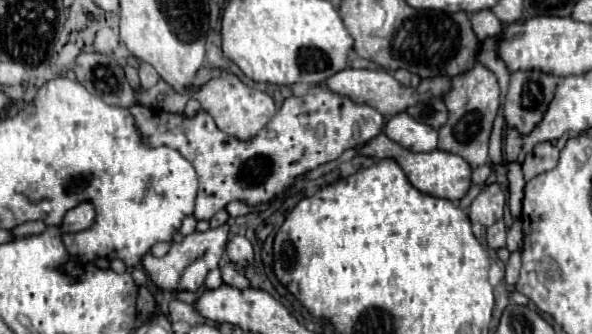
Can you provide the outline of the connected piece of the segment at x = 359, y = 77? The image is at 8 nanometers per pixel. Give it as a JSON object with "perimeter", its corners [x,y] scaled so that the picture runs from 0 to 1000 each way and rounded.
{"perimeter":[[[583,207],[573,213],[569,225],[556,231],[549,243],[549,254],[576,284],[593,290],[600,308],[613,308],[623,320],[633,320],[640,338],[647,344],[671,344],[677,332],[684,332],[691,314],[711,308],[711,302],[725,302],[731,290],[748,296],[748,284],[755,272],[762,272],[762,237],[755,231],[735,231],[735,237],[711,237],[711,249],[704,260],[684,260],[677,254],[660,219],[654,219],[650,207],[637,207],[637,213],[620,213],[620,207]]]}

